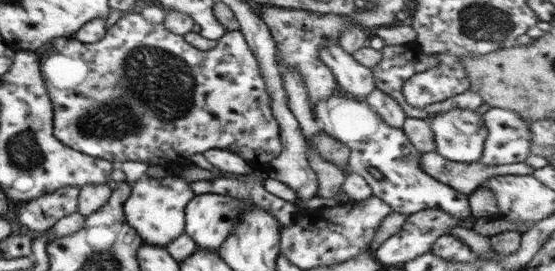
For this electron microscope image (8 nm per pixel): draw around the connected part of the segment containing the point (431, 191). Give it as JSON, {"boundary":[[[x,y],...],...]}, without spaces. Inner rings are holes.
{"boundary":[[[336,91],[324,99],[317,99],[312,115],[320,125],[320,131],[351,149],[346,171],[364,178],[370,186],[371,195],[390,206],[394,213],[407,216],[422,209],[440,209],[452,217],[470,216],[468,195],[454,191],[426,175],[419,166],[421,152],[408,141],[400,127],[386,125],[363,99]],[[368,167],[377,169],[382,178],[372,178],[368,174]]]}

